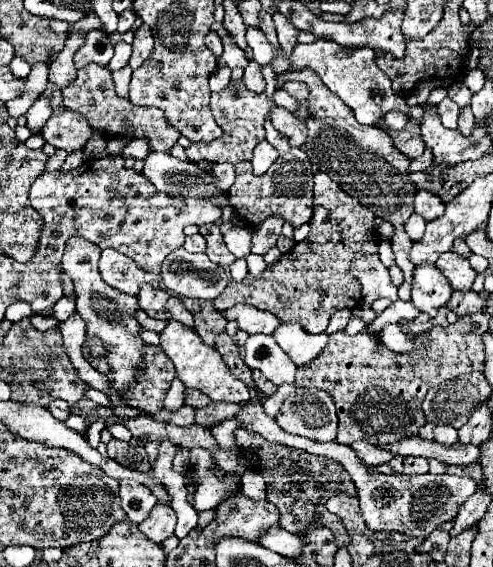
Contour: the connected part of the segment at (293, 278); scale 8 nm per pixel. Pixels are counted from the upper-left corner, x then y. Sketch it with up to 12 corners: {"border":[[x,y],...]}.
{"border":[[315,173],[307,239],[213,301],[323,333],[363,295],[373,211]]}

